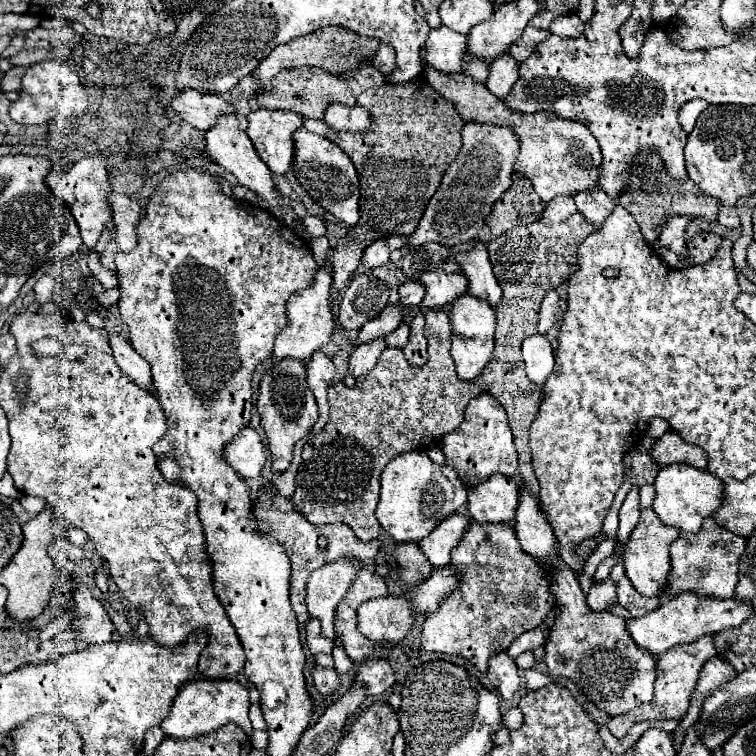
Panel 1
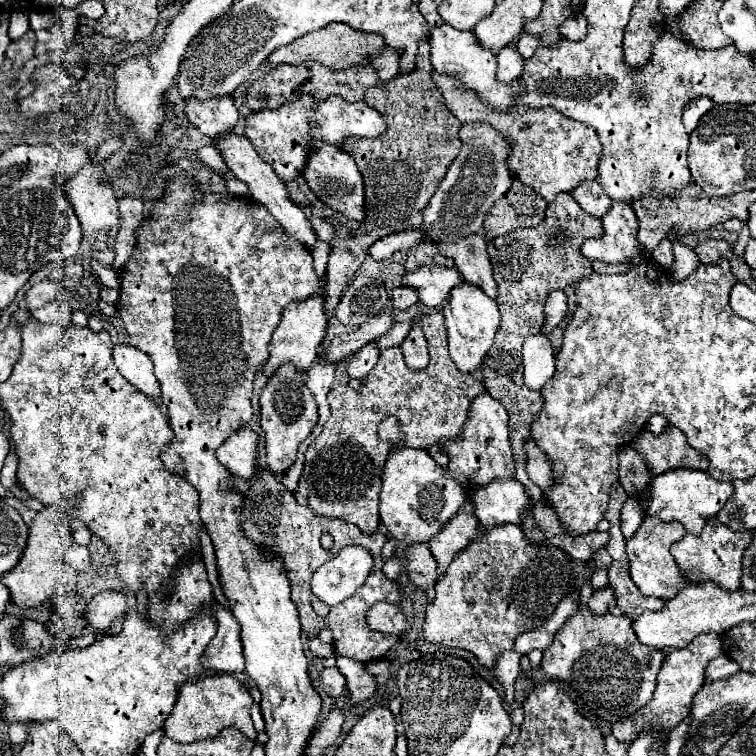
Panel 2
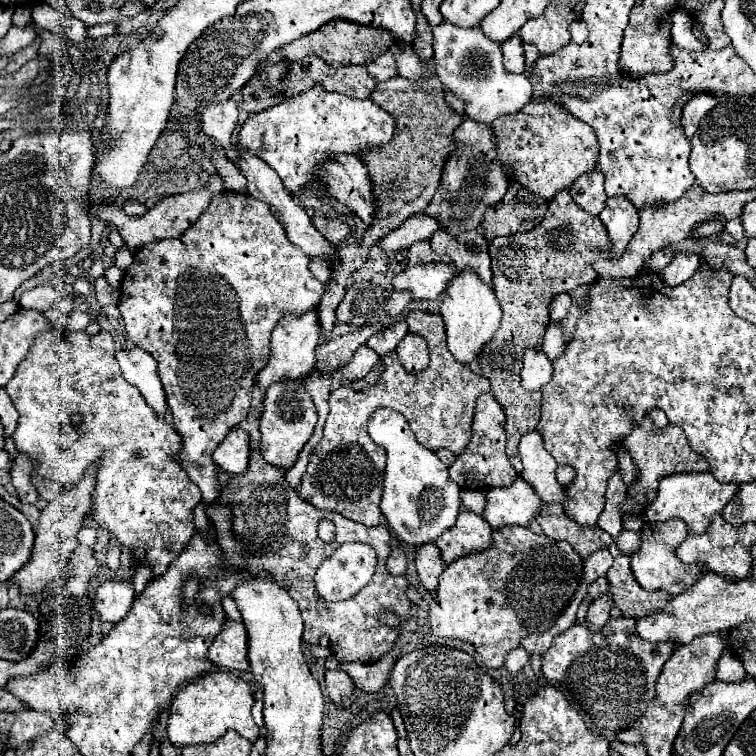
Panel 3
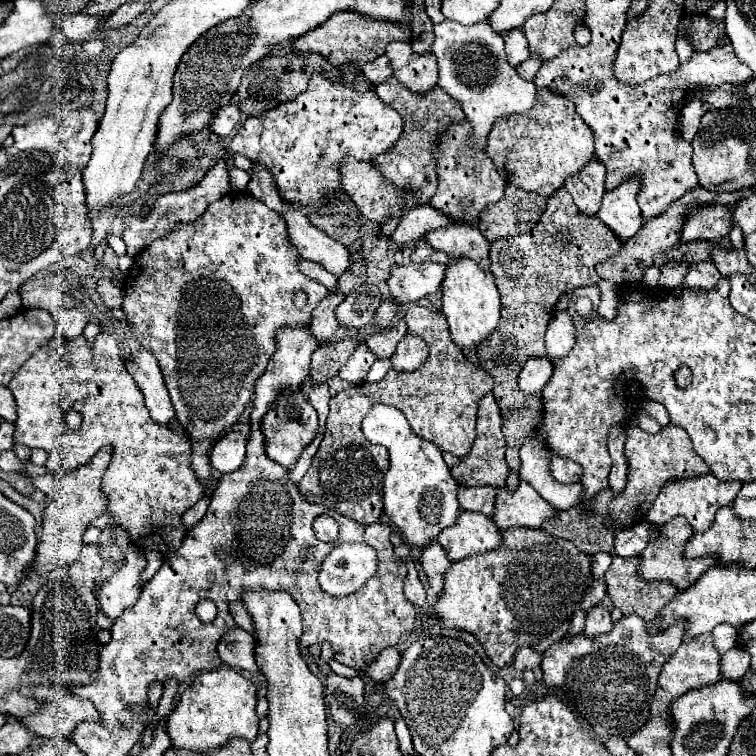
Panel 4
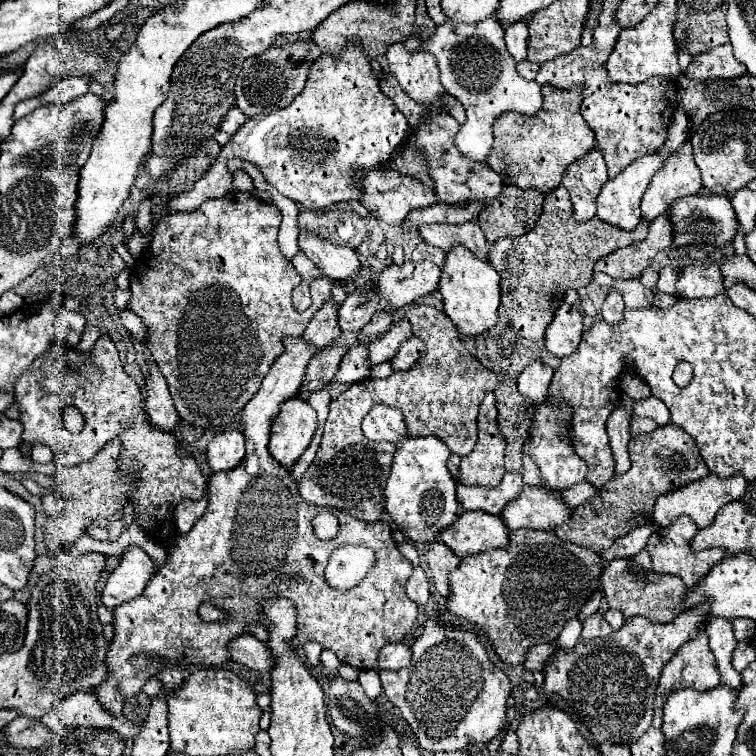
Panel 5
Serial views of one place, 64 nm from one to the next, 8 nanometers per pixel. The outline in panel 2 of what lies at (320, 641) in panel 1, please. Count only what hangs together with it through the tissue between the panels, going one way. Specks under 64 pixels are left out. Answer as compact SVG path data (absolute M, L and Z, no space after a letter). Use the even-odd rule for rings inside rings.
M312 638L310 640L310 652L314 656L318 656L318 658L326 658L326 656L332 656L334 654L334 648L332 648L332 644L324 644L318 638Z

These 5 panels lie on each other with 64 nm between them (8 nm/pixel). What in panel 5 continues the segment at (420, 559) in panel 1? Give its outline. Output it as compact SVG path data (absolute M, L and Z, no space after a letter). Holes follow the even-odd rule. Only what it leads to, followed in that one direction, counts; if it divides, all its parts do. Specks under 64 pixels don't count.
M434 542L426 552L426 560L428 560L428 572L434 588L442 596L448 596L448 574L456 570L456 566L460 564L460 556L452 556L446 544Z

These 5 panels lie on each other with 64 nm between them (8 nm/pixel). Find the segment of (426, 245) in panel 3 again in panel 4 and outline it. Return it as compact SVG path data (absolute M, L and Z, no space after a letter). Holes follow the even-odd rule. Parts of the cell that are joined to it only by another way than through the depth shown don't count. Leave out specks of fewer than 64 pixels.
M422 238L422 240L418 240L416 244L414 244L414 250L412 250L412 254L410 254L410 260L412 262L442 262L442 264L448 264L450 262L450 258L444 254L444 252L436 252L436 250L432 250L430 248L430 244Z

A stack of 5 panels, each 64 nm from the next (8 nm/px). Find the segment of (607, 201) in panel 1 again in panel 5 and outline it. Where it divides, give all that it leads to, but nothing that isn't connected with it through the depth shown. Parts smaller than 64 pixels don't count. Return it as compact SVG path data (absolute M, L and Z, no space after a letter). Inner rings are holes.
M592 148L582 160L566 170L562 186L572 196L574 218L578 222L586 222L596 216L596 196L606 180L606 164L598 148Z

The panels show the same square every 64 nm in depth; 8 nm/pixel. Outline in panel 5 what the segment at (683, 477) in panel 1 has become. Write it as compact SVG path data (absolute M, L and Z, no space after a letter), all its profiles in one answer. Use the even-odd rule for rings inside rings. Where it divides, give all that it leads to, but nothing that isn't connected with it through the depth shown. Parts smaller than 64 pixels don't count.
M708 474L704 478L700 478L698 482L692 482L692 484L686 484L684 488L674 488L672 492L660 496L660 500L656 500L654 504L654 514L652 514L652 520L658 524L658 526L668 526L672 524L672 520L680 514L686 514L694 520L694 524L698 528L706 528L708 524L712 524L716 512L728 504L728 502L734 502L734 500L740 500L746 492L746 480L744 476L730 476L730 478L718 478L716 474Z

